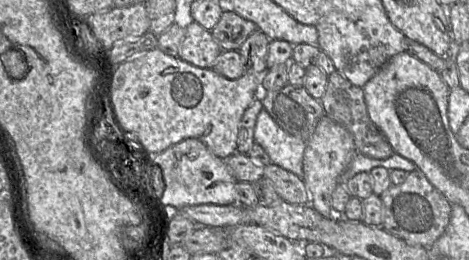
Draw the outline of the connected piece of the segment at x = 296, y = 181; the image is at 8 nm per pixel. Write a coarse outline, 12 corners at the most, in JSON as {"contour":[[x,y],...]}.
{"contour":[[270,163],[264,167],[279,197],[309,205],[302,178]]}

